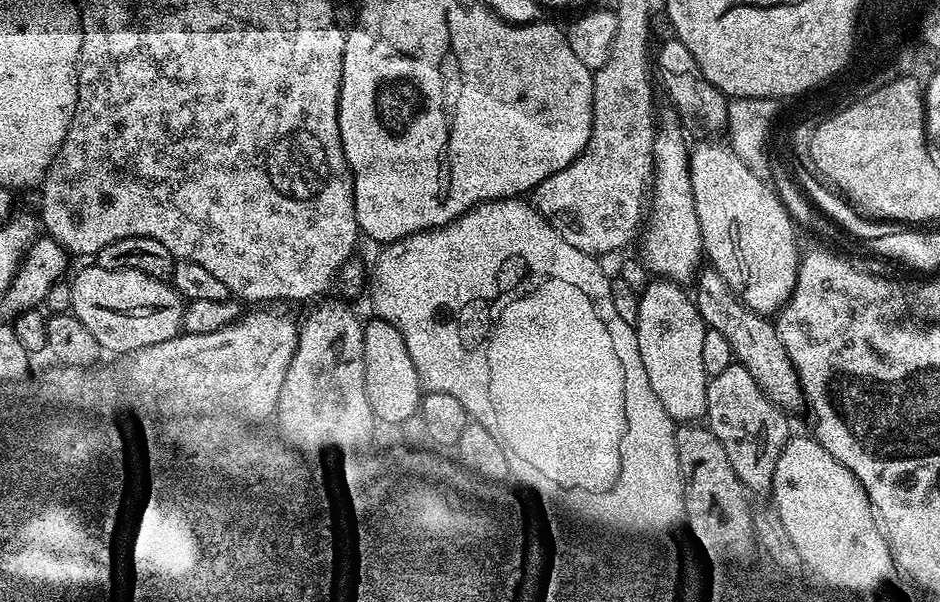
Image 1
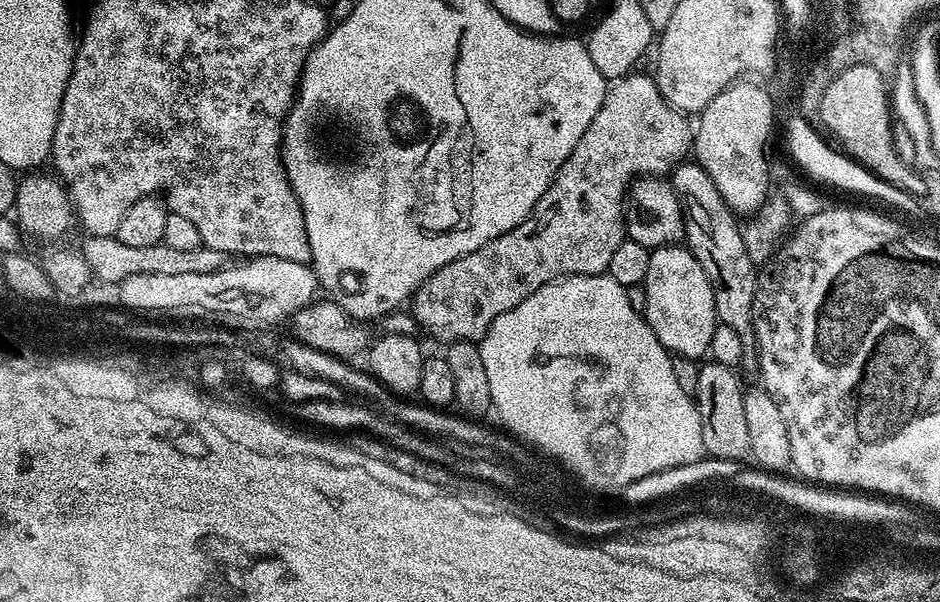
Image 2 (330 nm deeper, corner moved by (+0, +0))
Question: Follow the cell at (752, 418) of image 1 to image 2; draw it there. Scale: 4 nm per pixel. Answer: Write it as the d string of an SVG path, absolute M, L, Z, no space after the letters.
M681 162L672 169L670 173L672 190L680 199L680 208L684 212L684 240L689 252L694 254L696 261L706 270L706 278L710 278L710 286L714 290L714 306L716 307L716 318L719 323L730 326L744 347L743 367L755 369L758 364L758 353L756 351L756 335L752 329L752 307L754 306L754 294L756 293L757 265L750 258L746 250L744 233L741 221L731 208L726 206L722 194L718 194L718 186L702 170L702 166L695 162Z

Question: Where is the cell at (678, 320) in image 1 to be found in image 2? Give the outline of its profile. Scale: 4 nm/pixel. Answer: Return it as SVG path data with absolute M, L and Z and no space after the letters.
M665 244L650 251L650 270L646 270L643 286L646 290L646 308L642 313L650 330L669 353L685 356L694 361L708 352L717 326L714 290L706 270L689 252L687 247Z

